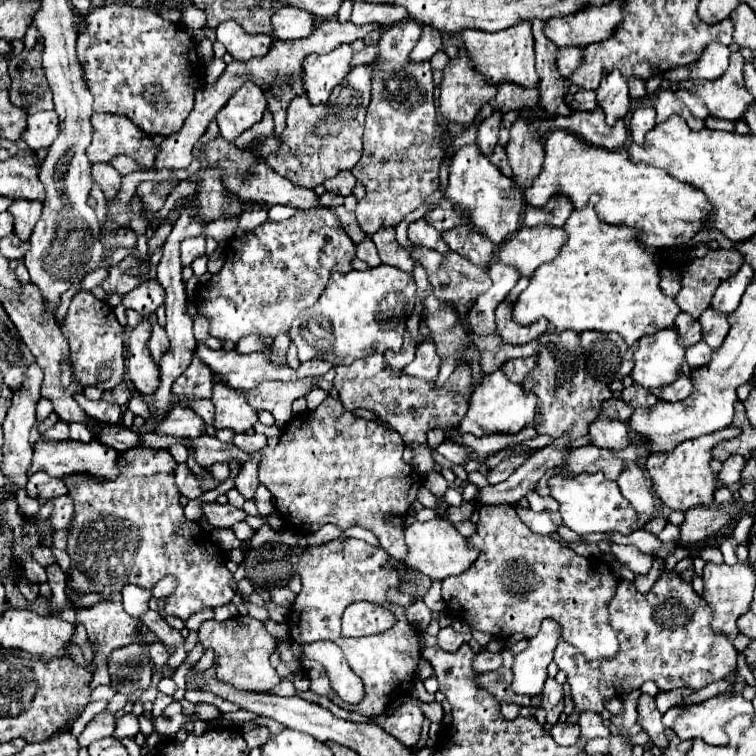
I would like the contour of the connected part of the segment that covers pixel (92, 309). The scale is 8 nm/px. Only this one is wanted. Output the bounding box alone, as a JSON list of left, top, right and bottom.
[62,292,124,390]

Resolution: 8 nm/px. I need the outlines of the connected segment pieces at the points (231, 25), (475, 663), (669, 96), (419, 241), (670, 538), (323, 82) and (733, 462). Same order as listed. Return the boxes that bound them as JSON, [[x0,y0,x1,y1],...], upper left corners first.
[[216,20,272,60],[472,650,502,672],[656,90,692,122],[408,218,450,252],[658,523,680,543],[306,44,354,104],[718,454,746,486]]

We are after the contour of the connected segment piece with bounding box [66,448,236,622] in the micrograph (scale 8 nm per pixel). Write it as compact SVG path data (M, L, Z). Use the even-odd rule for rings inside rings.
M130 448L120 452L118 458L120 474L116 480L98 480L88 474L66 476L68 494L74 500L74 522L68 536L68 556L72 560L70 568L70 586L76 592L98 592L114 594L120 592L126 584L136 584L142 588L152 588L160 578L172 574L178 578L178 588L166 598L166 612L186 622L192 614L204 608L224 606L234 598L230 586L232 572L226 568L226 554L220 554L220 548L212 544L210 536L196 522L184 518L182 506L178 502L180 494L174 486L174 466L176 460L168 450L154 448Z

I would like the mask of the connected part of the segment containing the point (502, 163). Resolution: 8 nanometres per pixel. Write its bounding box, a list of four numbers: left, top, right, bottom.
[490,144,512,176]

